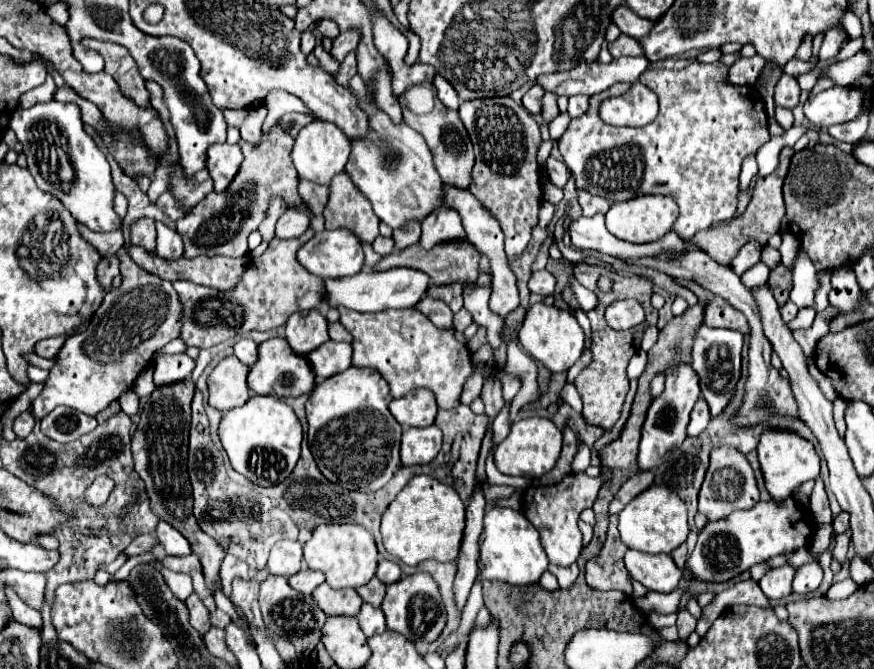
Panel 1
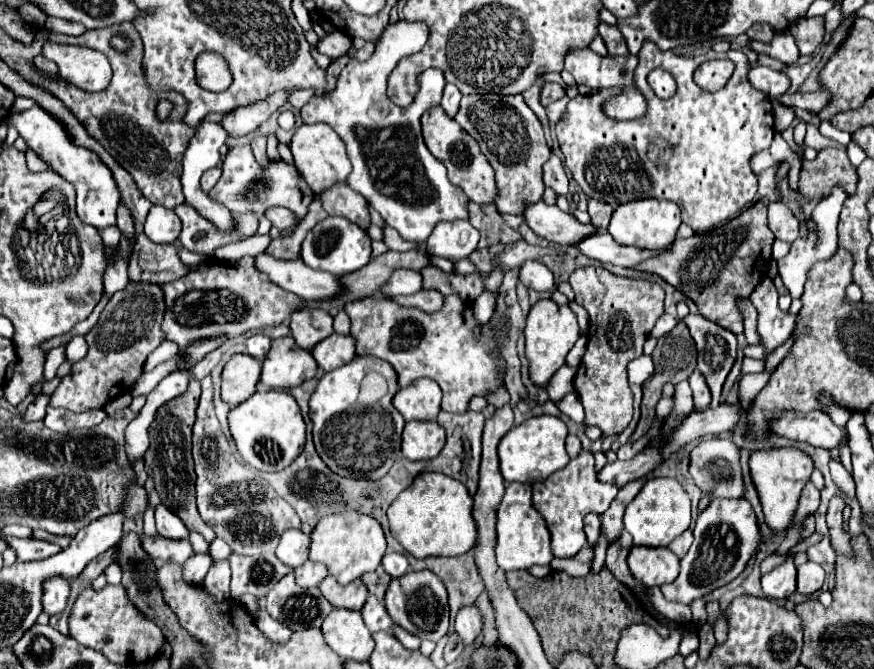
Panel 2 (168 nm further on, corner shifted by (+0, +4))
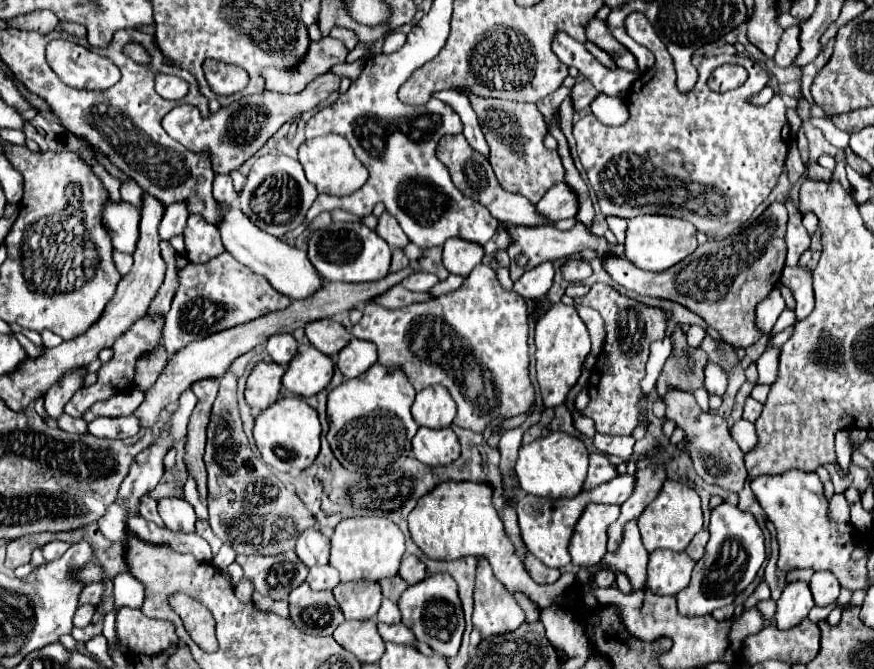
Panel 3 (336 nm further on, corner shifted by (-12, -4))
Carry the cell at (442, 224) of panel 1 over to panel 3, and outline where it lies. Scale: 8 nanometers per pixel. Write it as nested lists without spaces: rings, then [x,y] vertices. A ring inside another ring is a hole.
[[[452,237],[444,243],[442,261],[450,273],[468,277],[470,271],[482,261],[482,257],[484,257],[484,249],[472,241]]]

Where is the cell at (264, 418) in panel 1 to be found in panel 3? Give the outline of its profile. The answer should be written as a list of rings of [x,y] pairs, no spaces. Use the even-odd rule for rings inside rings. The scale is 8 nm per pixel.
[[[302,397],[278,399],[264,409],[254,421],[254,441],[262,455],[262,461],[278,471],[306,469],[312,465],[320,451],[320,421],[318,413]]]

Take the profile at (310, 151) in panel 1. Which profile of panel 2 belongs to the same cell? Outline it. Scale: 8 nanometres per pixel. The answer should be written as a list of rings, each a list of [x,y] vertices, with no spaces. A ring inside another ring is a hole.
[[[314,123],[314,125],[300,125],[290,141],[290,151],[294,157],[294,165],[298,169],[298,173],[302,175],[302,179],[308,183],[308,187],[320,195],[322,191],[330,189],[332,185],[328,183],[340,183],[348,177],[352,165],[350,159],[346,155],[346,147],[344,141],[340,141],[338,133],[326,125],[326,123]]]

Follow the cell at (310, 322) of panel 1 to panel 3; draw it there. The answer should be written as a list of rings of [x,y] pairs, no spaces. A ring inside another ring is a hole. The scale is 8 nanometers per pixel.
[[[318,319],[308,323],[306,337],[316,349],[320,349],[328,357],[336,355],[352,339],[352,335],[334,319]]]

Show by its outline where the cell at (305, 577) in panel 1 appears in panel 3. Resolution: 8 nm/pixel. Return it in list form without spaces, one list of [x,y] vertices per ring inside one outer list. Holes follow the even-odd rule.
[[[324,565],[324,567],[312,567],[306,583],[314,591],[324,591],[324,589],[334,589],[340,583],[340,579],[338,579],[338,571],[334,567]]]

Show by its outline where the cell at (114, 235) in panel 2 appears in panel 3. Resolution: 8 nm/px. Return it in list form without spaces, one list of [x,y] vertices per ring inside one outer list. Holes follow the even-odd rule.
[[[114,251],[114,263],[116,263],[118,271],[120,271],[122,275],[126,275],[126,273],[130,271],[130,267],[132,267],[132,255],[130,255],[130,253]]]

